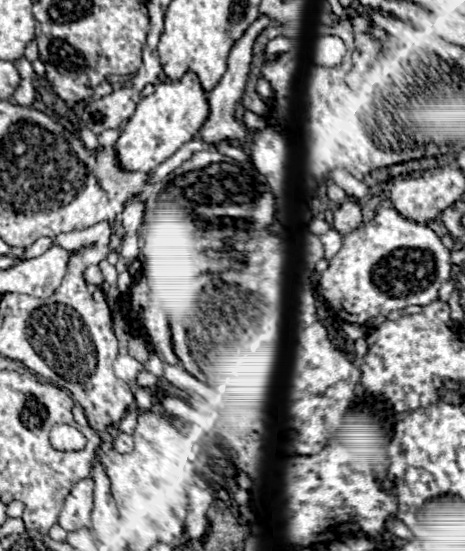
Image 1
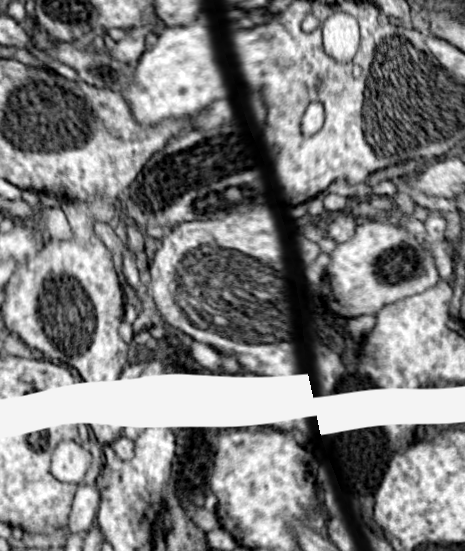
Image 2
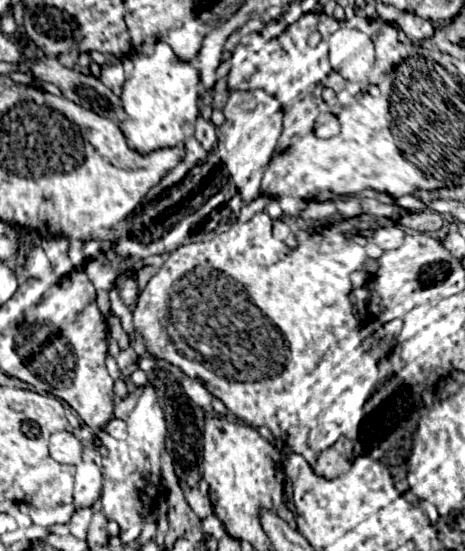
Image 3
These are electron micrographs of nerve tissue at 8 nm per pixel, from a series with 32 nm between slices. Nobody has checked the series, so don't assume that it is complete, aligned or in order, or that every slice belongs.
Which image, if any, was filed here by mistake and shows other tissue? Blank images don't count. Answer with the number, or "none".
none

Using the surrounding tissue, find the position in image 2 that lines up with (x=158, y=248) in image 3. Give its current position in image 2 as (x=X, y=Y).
(x=160, y=221)

